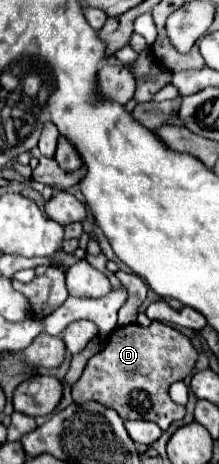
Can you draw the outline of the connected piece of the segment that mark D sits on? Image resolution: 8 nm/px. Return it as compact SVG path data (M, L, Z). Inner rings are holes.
M155 320L149 328L141 328L139 324L119 326L111 332L105 350L87 362L81 378L73 384L73 400L77 404L95 400L113 408L123 420L149 420L165 432L175 420L185 416L185 406L169 398L169 386L185 380L195 362L197 350L191 340L163 322Z

